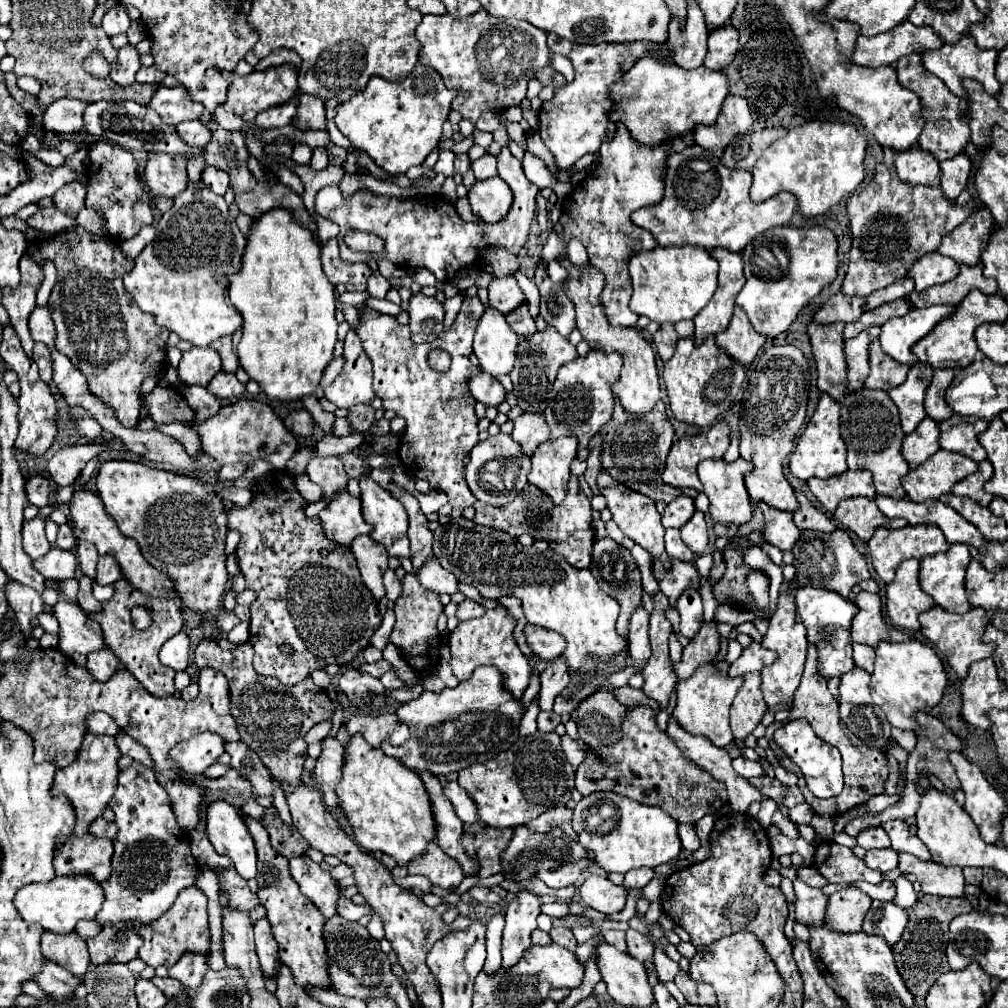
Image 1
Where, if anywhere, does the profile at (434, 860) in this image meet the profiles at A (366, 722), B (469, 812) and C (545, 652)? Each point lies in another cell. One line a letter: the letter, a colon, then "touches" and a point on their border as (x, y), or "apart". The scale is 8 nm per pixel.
A: apart
B: apart
C: apart

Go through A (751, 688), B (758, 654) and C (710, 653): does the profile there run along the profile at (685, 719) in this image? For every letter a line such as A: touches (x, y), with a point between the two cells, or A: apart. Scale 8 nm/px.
A: touches (730, 709)
B: touches (733, 677)
C: touches (695, 671)

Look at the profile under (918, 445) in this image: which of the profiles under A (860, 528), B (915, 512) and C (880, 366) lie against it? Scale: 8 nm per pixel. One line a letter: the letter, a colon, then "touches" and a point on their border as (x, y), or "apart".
A: apart
B: apart
C: apart

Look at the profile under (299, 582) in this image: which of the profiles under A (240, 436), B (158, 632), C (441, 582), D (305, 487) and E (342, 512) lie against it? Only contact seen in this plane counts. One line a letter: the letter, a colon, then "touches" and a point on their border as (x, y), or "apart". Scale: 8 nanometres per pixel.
A: touches (278, 469)
B: apart
C: apart
D: touches (299, 490)
E: touches (327, 537)

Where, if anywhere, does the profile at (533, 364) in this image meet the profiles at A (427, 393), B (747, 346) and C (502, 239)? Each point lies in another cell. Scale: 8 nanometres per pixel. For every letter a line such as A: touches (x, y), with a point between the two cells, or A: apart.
A: apart
B: apart
C: apart

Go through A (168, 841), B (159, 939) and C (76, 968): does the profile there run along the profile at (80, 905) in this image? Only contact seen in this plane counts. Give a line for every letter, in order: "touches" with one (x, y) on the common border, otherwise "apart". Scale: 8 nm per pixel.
A: touches (101, 902)
B: apart
C: touches (59, 933)

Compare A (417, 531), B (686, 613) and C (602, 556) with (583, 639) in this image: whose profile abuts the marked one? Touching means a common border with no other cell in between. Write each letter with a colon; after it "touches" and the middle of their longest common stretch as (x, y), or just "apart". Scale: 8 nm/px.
A: touches (432, 543)
B: apart
C: touches (613, 599)

